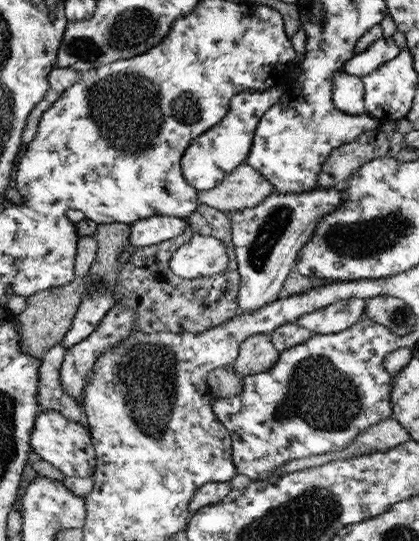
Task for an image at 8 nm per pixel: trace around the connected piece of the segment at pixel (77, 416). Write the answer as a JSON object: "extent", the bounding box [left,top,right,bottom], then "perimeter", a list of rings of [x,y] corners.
{"extent":[39,344,81,423],"perimeter":[[[57,344],[44,356],[43,365],[39,369],[39,407],[55,409],[75,423],[81,423],[81,400],[64,391],[63,380],[60,379],[60,367],[64,365],[65,353],[66,347]]]}

